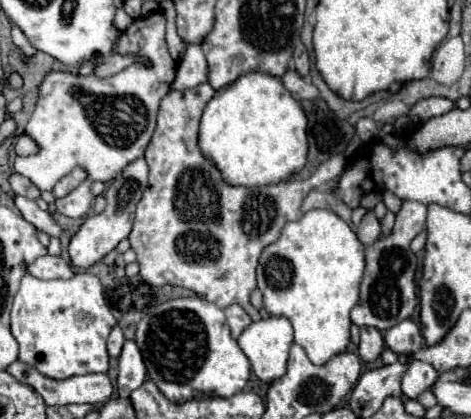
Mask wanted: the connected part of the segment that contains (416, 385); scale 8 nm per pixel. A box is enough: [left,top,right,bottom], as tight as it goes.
[401,357,439,399]

